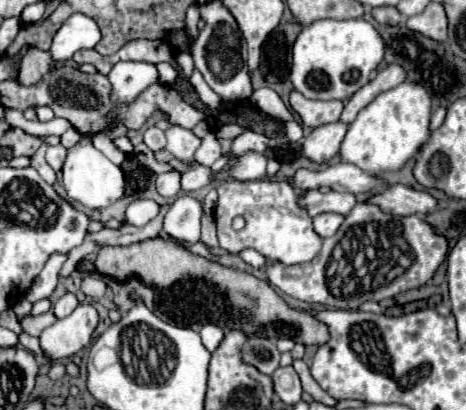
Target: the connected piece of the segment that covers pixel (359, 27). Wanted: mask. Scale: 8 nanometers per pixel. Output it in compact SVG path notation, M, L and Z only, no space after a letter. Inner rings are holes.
M364 18L316 20L302 28L294 42L290 80L294 88L312 100L348 100L366 82L372 70L384 60L384 40Z

